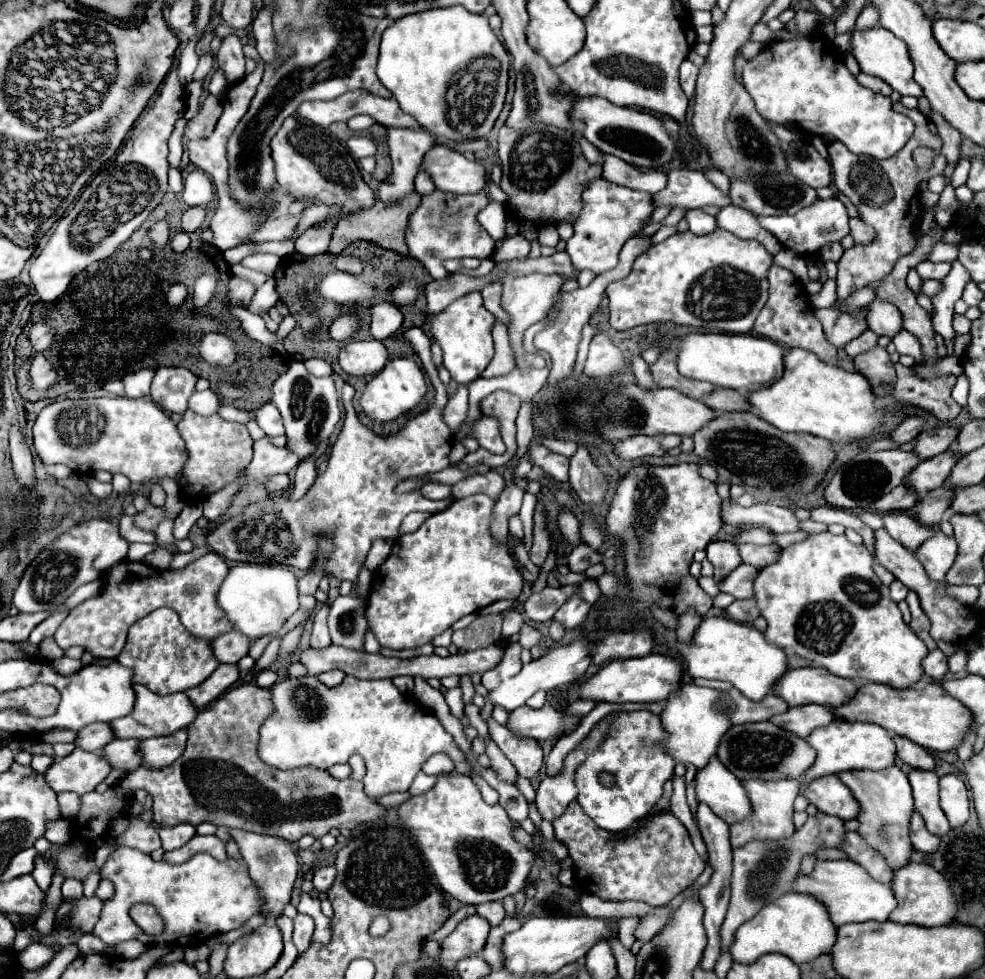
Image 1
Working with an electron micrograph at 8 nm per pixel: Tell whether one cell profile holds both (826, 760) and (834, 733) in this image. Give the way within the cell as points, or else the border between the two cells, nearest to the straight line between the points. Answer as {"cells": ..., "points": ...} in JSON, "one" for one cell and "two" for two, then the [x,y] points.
{"cells":"one","points":[[834,747]]}

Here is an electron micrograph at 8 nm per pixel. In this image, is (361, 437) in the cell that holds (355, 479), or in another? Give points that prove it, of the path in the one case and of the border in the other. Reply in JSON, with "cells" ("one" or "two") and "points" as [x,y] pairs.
{"cells":"one","points":[[358,458]]}

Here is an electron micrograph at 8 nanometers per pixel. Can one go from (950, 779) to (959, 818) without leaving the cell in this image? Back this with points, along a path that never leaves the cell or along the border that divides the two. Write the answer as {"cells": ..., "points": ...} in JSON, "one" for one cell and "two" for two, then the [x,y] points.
{"cells":"one","points":[[950,799]]}

